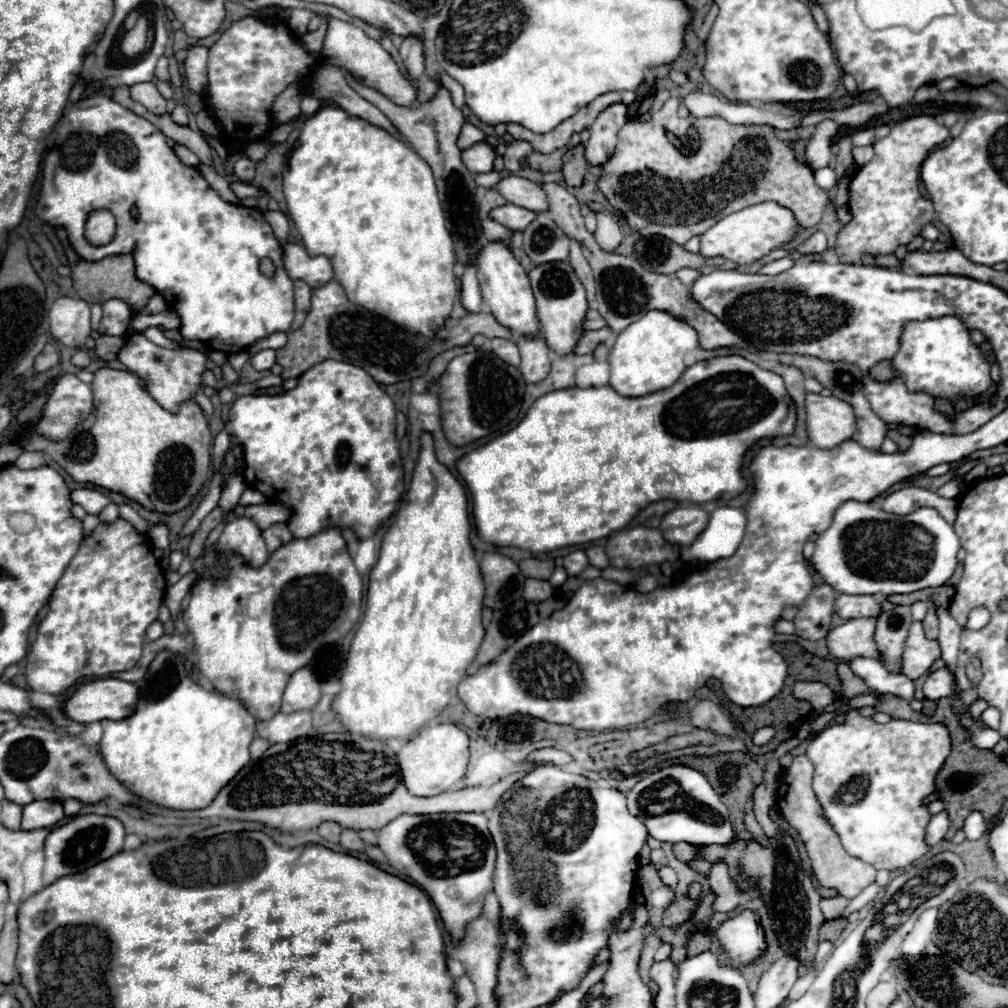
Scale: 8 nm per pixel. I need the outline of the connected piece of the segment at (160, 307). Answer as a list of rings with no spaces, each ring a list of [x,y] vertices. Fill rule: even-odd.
[[[155,294],[155,296],[149,300],[149,304],[147,304],[147,308],[145,308],[145,314],[159,314],[159,312],[163,312],[163,310],[167,310],[167,304],[165,304],[163,296]]]

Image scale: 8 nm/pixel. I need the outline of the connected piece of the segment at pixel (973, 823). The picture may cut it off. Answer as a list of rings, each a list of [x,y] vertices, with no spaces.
[[[971,812],[971,816],[967,816],[963,832],[969,840],[979,840],[985,832],[987,832],[987,822],[979,812]]]

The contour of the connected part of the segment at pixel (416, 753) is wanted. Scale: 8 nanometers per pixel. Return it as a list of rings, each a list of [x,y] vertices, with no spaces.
[[[433,724],[407,740],[401,746],[397,760],[405,786],[413,796],[435,796],[453,788],[463,778],[469,760],[469,736],[455,724]]]

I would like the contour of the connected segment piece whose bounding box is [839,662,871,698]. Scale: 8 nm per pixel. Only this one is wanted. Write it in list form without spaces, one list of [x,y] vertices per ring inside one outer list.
[[[845,662],[839,664],[839,678],[843,682],[843,688],[841,688],[843,698],[853,698],[853,696],[859,696],[859,694],[871,694],[871,690],[863,682],[863,678],[853,674],[851,668]]]

